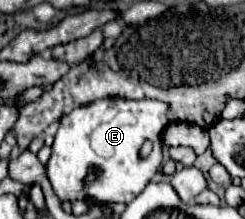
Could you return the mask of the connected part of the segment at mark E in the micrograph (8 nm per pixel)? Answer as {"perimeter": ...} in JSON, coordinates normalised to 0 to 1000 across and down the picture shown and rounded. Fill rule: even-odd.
{"perimeter":[[[457,443],[457,452],[384,461],[367,479],[335,479],[335,489],[302,498],[294,516],[278,516],[269,534],[253,534],[245,589],[220,626],[212,717],[204,717],[204,744],[188,753],[188,799],[212,836],[212,863],[237,890],[237,909],[302,918],[302,909],[359,900],[392,927],[449,927],[449,918],[531,927],[547,900],[563,900],[563,881],[580,881],[580,863],[604,845],[620,799],[645,790],[665,749],[657,621],[661,589],[686,571],[678,507],[686,507],[686,489],[669,489],[637,452],[547,461],[547,452]],[[596,635],[620,644],[629,680],[596,726],[563,726],[563,689]],[[367,781],[384,781],[400,808],[376,836],[351,836],[351,808]]]}

